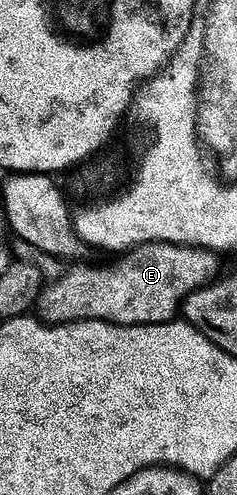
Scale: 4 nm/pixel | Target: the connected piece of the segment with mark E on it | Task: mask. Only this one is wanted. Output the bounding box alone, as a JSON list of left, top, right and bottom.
[36,242,219,328]

